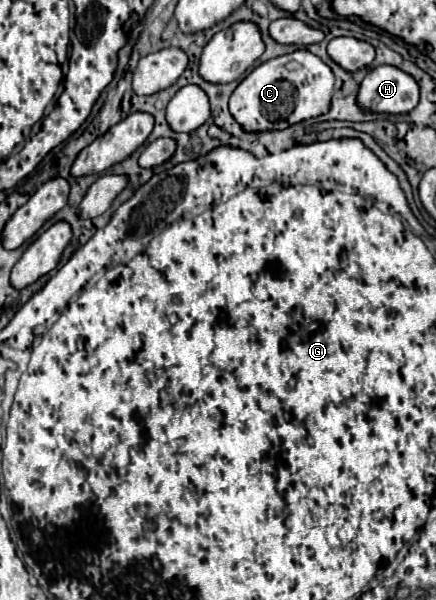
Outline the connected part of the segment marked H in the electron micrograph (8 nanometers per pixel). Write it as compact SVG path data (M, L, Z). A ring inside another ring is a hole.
M379 65L367 73L359 87L359 105L375 113L407 113L419 103L417 81L393 65Z

